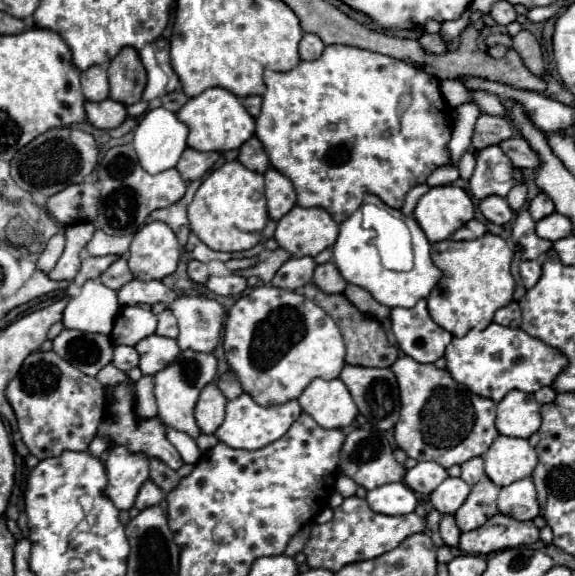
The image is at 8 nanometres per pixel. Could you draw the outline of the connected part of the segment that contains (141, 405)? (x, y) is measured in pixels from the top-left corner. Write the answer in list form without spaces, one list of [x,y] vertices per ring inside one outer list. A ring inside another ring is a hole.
[[[141,377],[135,383],[137,395],[135,395],[135,411],[143,419],[157,417],[157,405],[155,405],[155,395],[153,395],[153,377]]]

